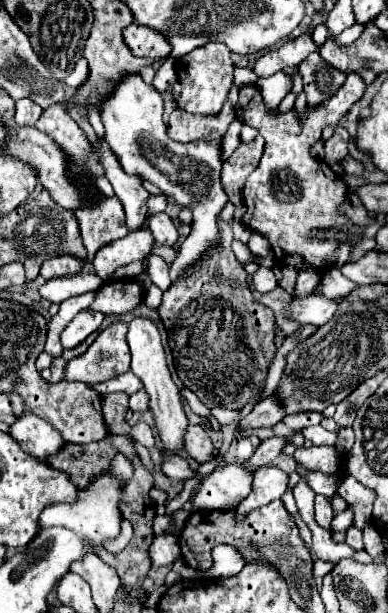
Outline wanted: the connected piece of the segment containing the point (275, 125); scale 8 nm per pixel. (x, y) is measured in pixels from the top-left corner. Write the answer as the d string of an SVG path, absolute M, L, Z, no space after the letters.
M349 74L347 82L333 98L323 101L319 106L307 107L307 112L301 118L293 109L285 113L274 112L277 109L266 109L261 92L255 86L243 86L239 90L239 104L245 110L245 124L255 126L265 138L263 158L259 166L249 174L243 188L247 210L241 222L249 230L259 232L269 240L277 262L297 272L315 270L317 274L323 274L331 266L329 256L335 254L335 250L341 246L341 240L337 238L309 238L311 234L323 232L327 228L357 226L339 210L347 200L349 188L345 180L335 174L325 160L313 158L309 154L309 146L321 138L325 126L339 124L349 108L363 98L365 88L367 84L359 74Z

